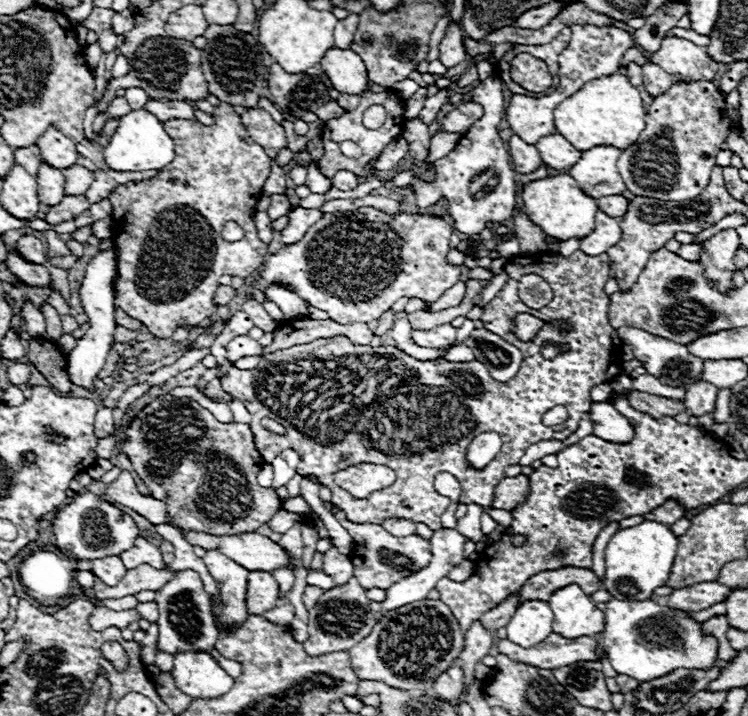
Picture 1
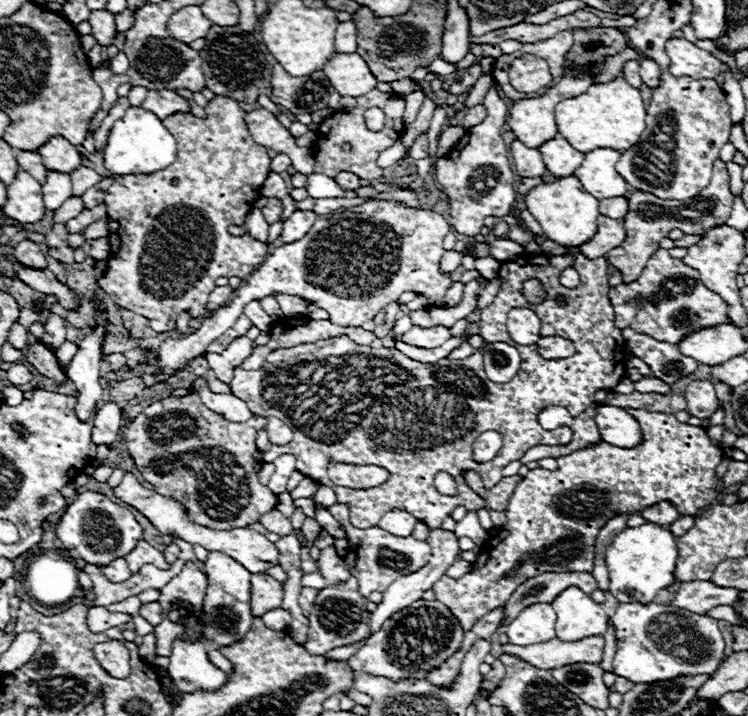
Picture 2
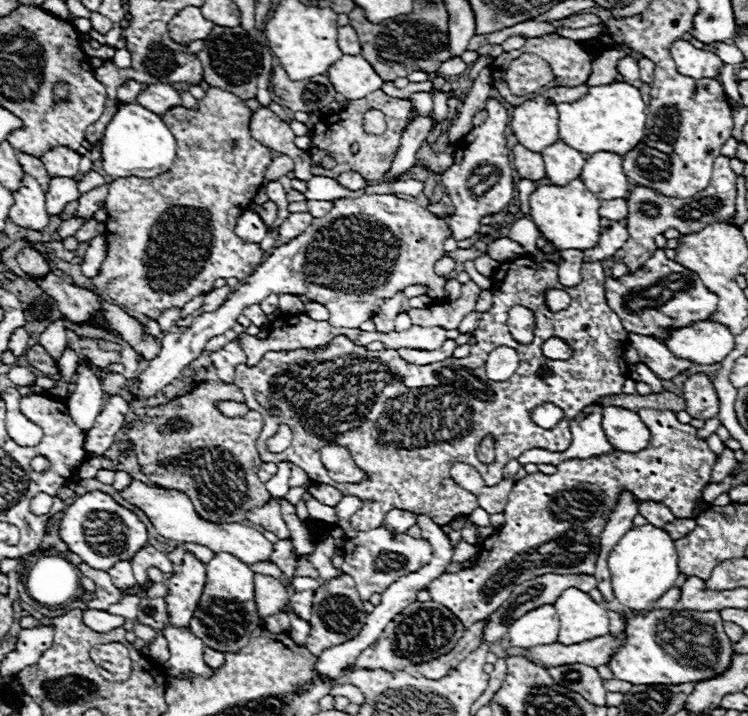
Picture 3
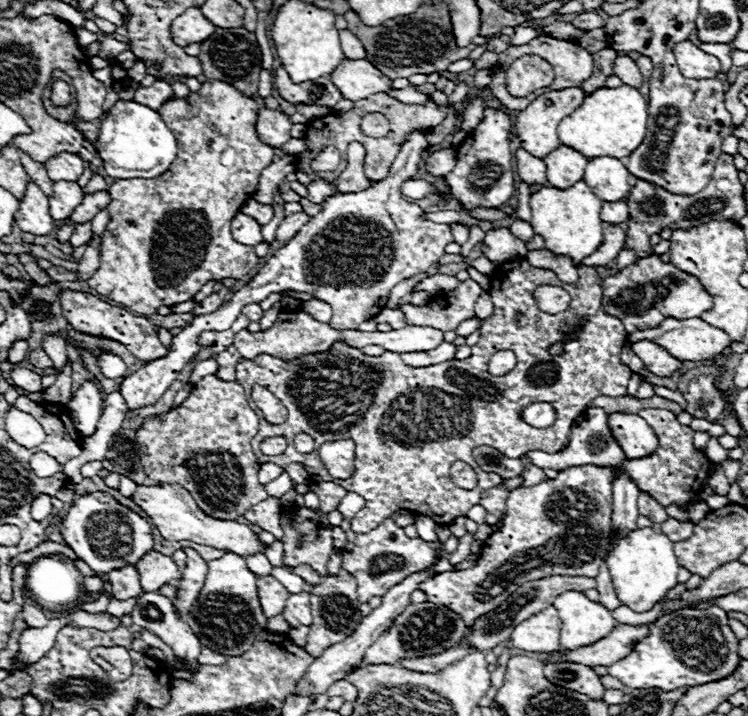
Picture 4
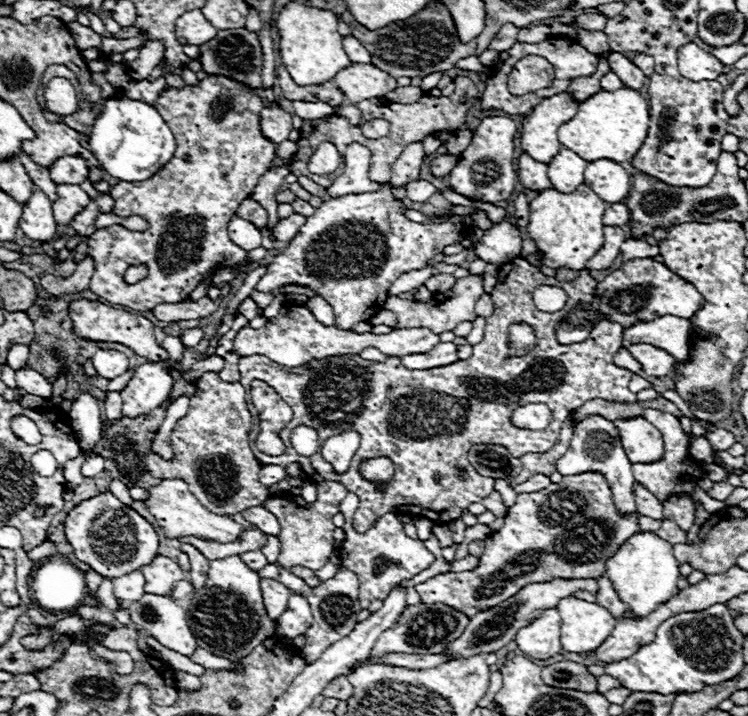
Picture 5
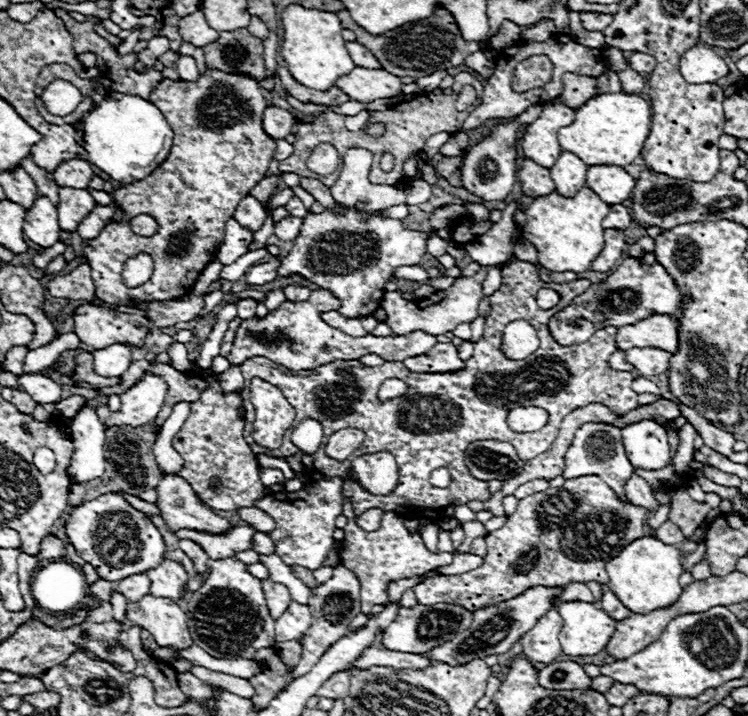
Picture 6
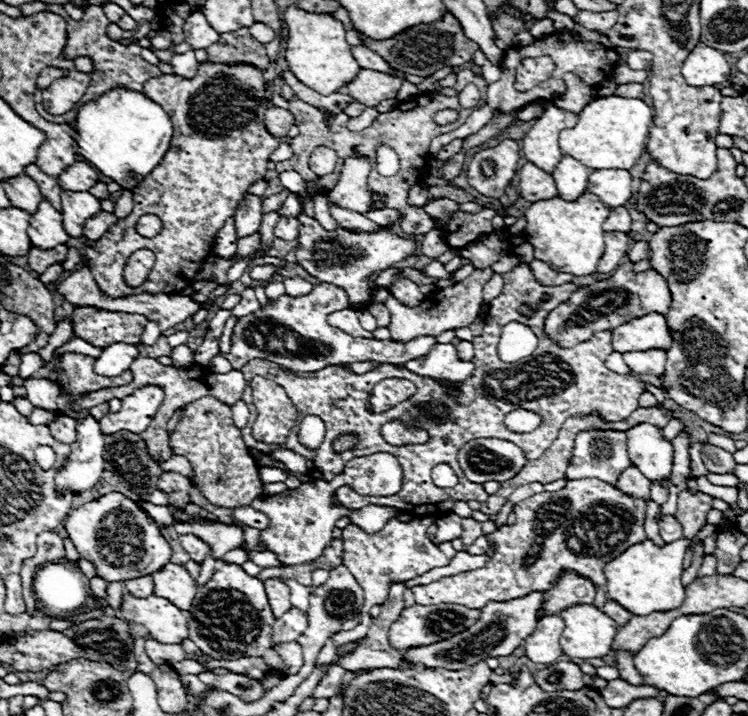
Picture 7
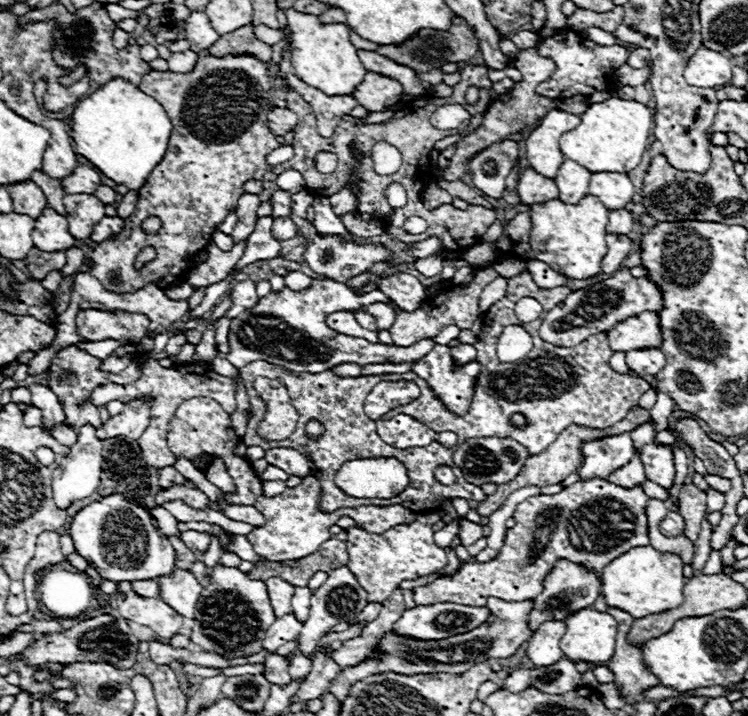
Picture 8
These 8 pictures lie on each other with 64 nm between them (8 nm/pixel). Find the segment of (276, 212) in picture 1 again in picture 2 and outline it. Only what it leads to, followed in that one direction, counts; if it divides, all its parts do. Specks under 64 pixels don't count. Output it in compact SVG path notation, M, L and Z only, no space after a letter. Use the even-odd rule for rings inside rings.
M270 198L268 204L262 208L262 214L266 216L268 224L280 220L280 216L282 216L282 202L278 198Z

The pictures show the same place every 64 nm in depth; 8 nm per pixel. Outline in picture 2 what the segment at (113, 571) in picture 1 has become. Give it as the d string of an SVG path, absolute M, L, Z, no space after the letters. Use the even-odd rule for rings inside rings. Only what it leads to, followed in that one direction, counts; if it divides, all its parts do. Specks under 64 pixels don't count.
M116 558L116 560L112 560L110 564L106 564L106 566L98 566L98 568L100 568L102 576L106 576L106 578L108 578L110 582L114 582L114 584L128 580L130 574L132 574L132 572L128 570L128 564L126 564L124 558Z

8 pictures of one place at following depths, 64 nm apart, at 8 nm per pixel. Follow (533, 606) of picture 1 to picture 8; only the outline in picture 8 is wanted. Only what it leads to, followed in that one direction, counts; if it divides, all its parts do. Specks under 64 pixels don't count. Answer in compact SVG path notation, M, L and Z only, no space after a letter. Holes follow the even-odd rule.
M550 620L540 624L540 628L530 636L526 656L534 666L550 666L564 658L560 650L560 638L564 636L566 624L562 620Z

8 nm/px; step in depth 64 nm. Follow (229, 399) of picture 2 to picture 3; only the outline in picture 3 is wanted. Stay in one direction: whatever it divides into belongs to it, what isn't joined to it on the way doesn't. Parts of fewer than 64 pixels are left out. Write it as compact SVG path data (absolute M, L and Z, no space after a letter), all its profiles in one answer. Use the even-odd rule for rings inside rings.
M220 400L216 404L216 408L224 414L224 416L246 416L248 414L248 406L242 402L234 402L234 400Z

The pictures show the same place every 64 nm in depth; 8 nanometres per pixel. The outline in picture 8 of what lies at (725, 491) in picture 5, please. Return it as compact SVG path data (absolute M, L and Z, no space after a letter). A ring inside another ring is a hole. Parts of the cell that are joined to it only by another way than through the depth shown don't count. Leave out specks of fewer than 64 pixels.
M686 484L680 492L678 514L686 522L686 530L684 530L686 538L690 538L694 542L700 534L700 524L702 524L704 514L706 514L706 494L702 490L698 490L696 486Z

